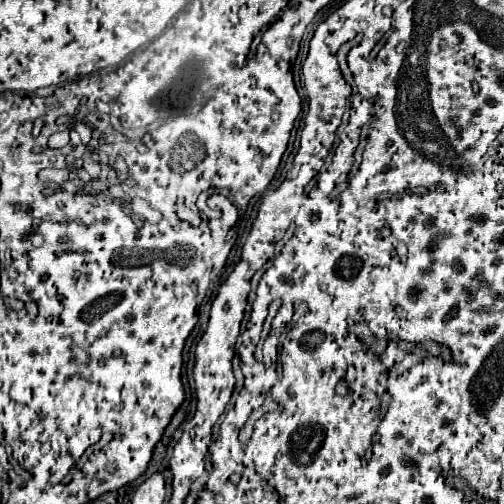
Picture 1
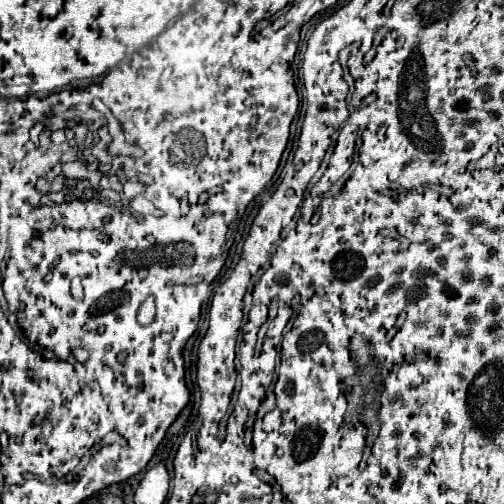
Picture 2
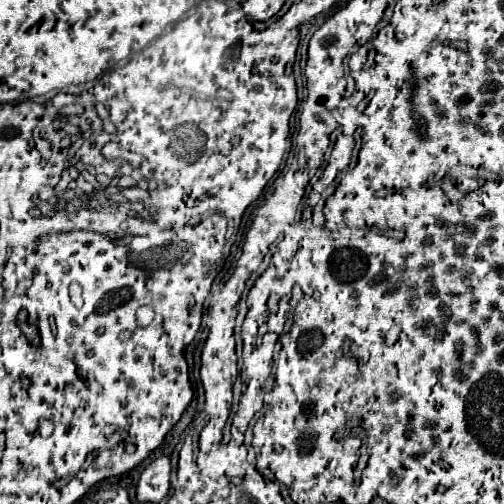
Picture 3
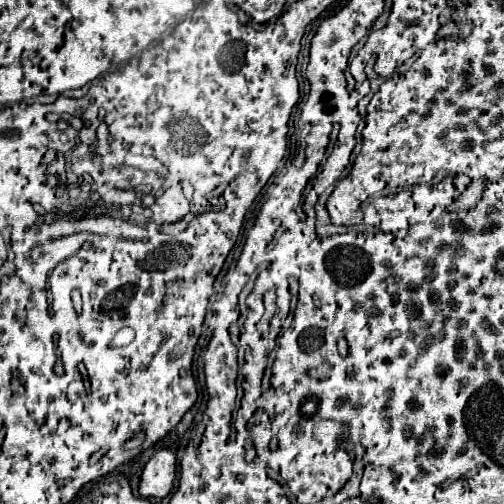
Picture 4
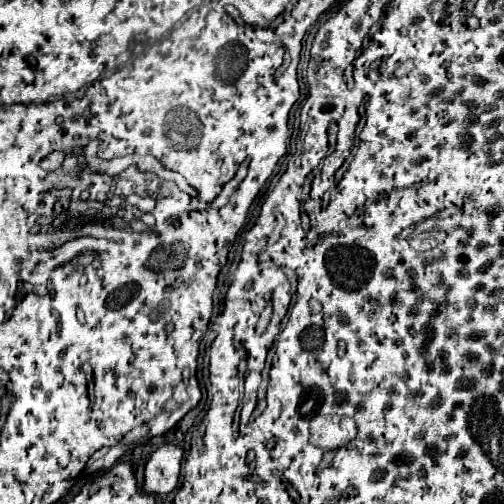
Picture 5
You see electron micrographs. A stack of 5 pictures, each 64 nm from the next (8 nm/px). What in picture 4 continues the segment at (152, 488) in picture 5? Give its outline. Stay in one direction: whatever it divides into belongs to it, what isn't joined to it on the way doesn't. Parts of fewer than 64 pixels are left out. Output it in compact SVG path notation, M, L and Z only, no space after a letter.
M160 450L144 466L138 492L142 498L164 498L170 494L174 478L176 478L176 454L172 450Z

